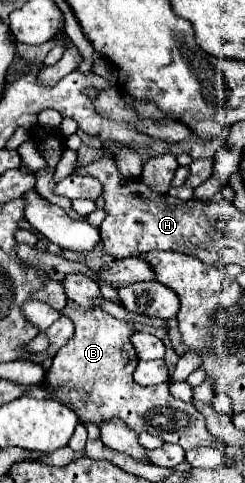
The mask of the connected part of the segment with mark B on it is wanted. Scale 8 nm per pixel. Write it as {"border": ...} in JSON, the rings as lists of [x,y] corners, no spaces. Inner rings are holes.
{"border":[[[67,301],[63,313],[73,321],[73,337],[57,351],[53,365],[45,375],[45,389],[69,405],[79,419],[101,425],[107,419],[121,419],[137,433],[147,431],[161,435],[165,443],[181,445],[185,451],[195,447],[215,447],[225,453],[225,441],[211,435],[205,417],[185,401],[175,399],[169,393],[167,383],[143,387],[133,381],[133,369],[137,367],[137,353],[129,341],[135,331],[133,325],[111,317],[99,307],[85,309]]]}

